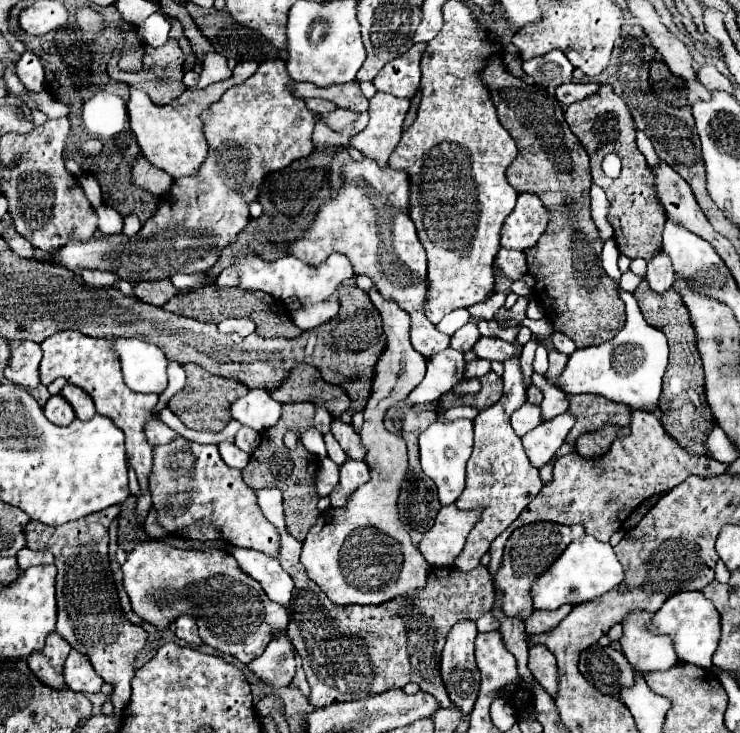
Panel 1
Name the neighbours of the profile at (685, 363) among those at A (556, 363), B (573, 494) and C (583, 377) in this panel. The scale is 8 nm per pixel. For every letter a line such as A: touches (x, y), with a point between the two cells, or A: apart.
A: apart
B: touches (673, 437)
C: touches (660, 333)

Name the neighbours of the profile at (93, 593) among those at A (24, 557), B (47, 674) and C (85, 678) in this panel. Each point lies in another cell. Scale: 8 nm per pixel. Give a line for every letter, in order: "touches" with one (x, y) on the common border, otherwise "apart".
A: touches (43, 550)
B: touches (64, 639)
C: touches (90, 662)

